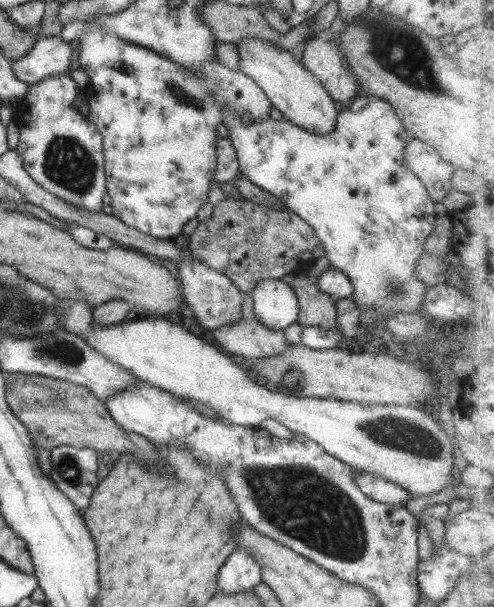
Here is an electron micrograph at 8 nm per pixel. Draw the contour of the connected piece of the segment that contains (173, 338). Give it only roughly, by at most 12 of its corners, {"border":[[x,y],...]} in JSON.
{"border":[[162,318],[60,328],[224,421],[303,435],[412,497],[471,454],[426,408],[286,396]]}

